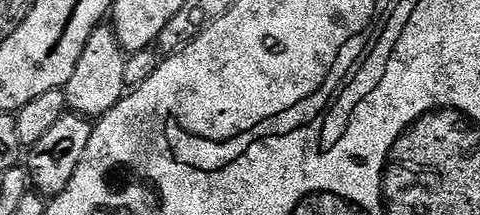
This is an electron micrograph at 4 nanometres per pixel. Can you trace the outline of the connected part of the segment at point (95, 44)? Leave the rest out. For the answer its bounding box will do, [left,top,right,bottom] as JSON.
[63,26,127,121]

